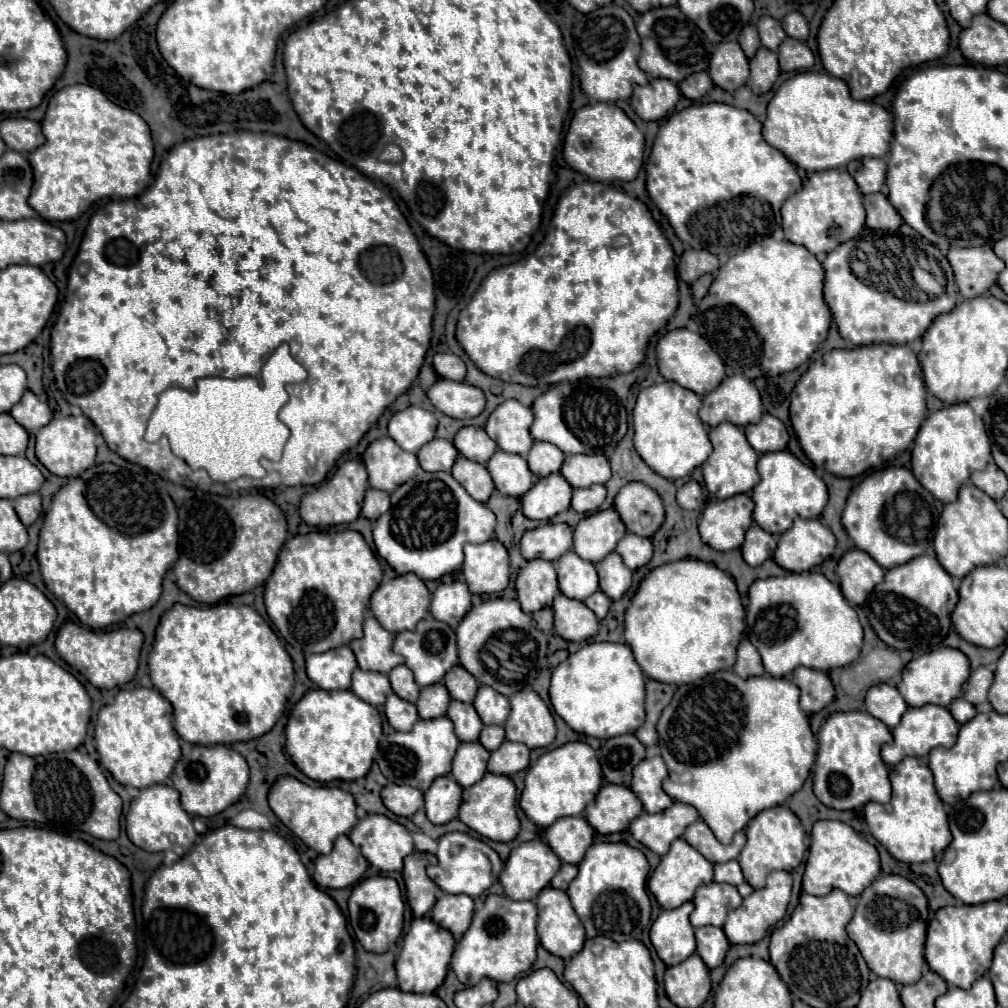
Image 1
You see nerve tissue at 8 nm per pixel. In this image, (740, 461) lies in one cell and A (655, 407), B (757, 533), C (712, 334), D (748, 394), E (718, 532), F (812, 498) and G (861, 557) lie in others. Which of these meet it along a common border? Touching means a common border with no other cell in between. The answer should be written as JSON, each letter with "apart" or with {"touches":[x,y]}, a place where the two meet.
{"A":{"touches":[711,445]},"B":"apart","C":"apart","D":{"touches":[729,421]},"E":{"touches":[731,496]},"F":{"touches":[759,474]},"G":"apart"}

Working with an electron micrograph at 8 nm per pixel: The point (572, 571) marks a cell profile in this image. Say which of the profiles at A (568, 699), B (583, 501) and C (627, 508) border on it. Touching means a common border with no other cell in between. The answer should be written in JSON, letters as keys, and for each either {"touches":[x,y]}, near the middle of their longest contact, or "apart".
{"A":"apart","B":"apart","C":"apart"}

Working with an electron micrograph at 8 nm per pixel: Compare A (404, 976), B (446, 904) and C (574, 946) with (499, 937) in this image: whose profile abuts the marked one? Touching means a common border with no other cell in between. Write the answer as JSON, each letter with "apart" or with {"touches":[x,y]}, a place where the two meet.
{"A":{"touches":[452,954]},"B":{"touches":[469,924]},"C":{"touches":[537,922]}}

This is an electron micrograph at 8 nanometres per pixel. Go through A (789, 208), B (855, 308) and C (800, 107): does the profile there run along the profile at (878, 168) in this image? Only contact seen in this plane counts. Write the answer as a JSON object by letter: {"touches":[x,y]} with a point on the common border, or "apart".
{"A":{"touches":[854,180]},"B":"apart","C":{"touches":[864,157]}}

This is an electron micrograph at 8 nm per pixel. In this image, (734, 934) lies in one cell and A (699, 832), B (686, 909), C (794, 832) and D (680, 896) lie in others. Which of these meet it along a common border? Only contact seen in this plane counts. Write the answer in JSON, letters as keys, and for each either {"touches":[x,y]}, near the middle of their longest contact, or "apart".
{"A":"apart","B":"apart","C":{"touches":[769,874]},"D":"apart"}

